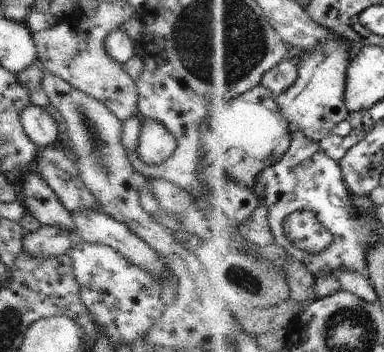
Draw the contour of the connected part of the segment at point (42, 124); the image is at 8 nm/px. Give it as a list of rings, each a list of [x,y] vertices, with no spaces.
[[[28,105],[20,114],[20,122],[26,136],[37,146],[38,150],[52,145],[58,138],[59,123],[46,108]]]

